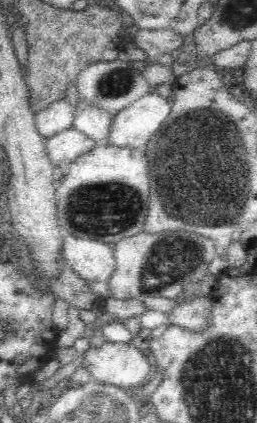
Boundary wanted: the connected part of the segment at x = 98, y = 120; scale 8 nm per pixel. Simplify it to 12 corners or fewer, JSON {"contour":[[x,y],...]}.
{"contour":[[79,100],[73,128],[98,143],[114,132],[114,115]]}

